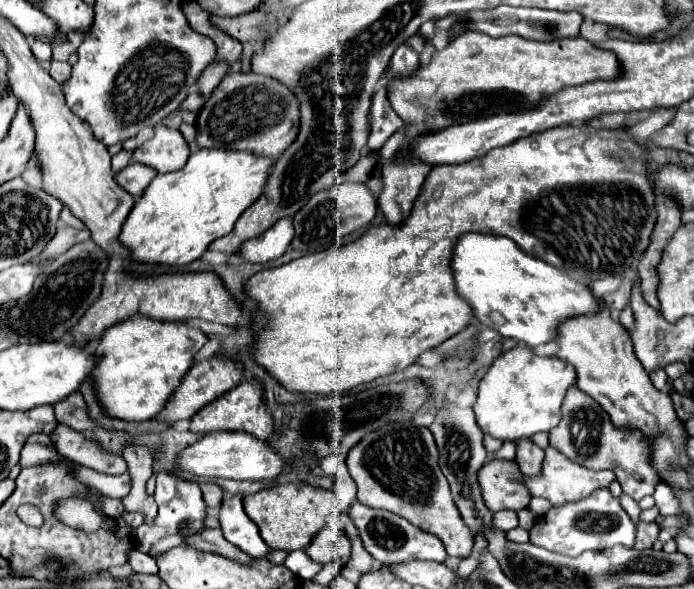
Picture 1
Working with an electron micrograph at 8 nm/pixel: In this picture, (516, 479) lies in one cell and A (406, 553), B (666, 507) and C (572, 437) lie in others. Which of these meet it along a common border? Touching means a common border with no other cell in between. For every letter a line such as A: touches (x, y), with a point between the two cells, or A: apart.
A: apart
B: apart
C: apart

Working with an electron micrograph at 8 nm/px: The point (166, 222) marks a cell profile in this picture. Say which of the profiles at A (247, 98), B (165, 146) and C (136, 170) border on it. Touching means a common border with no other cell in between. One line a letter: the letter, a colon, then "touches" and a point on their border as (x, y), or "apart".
A: touches (234, 150)
B: touches (180, 167)
C: touches (146, 187)

